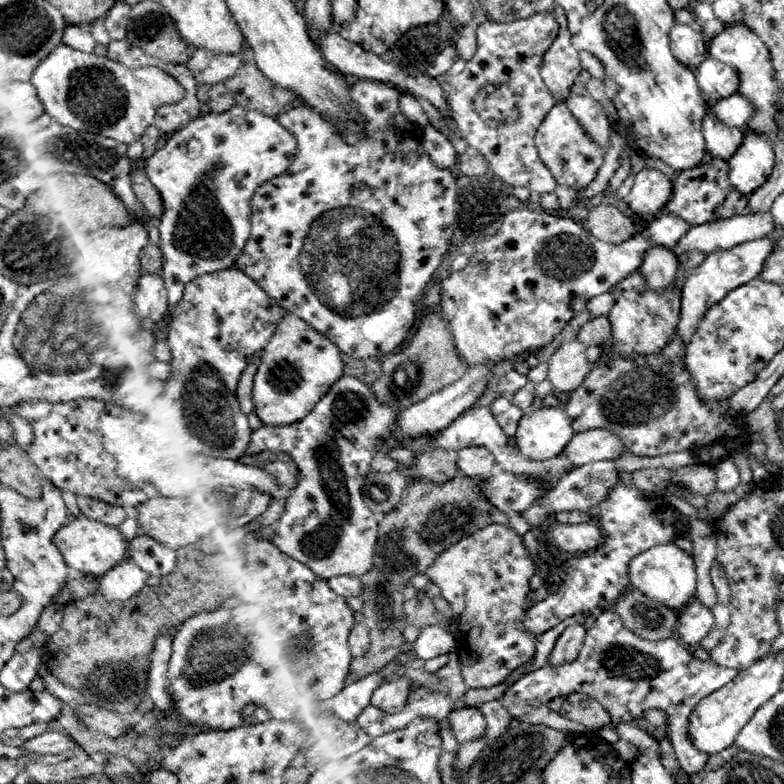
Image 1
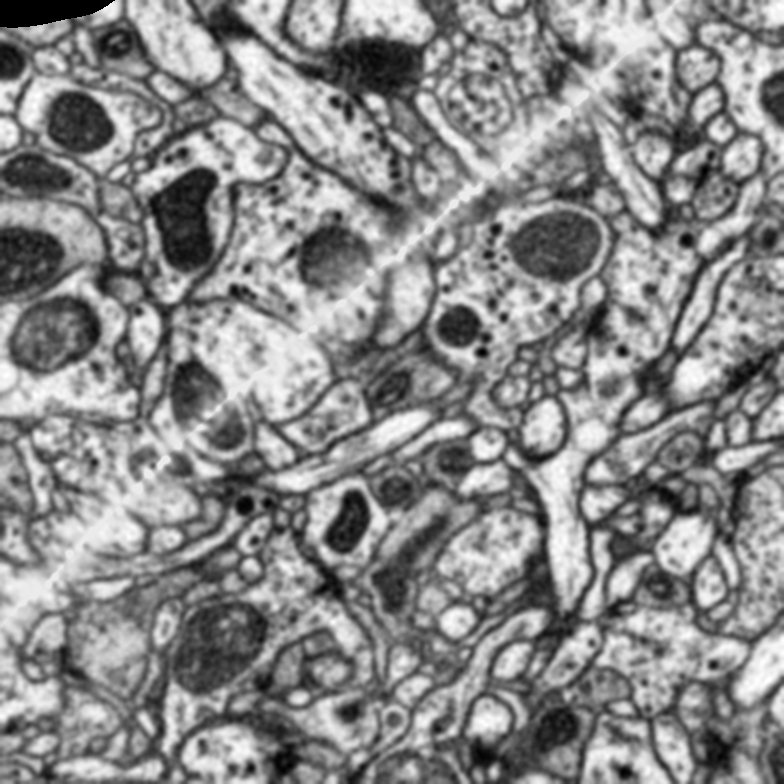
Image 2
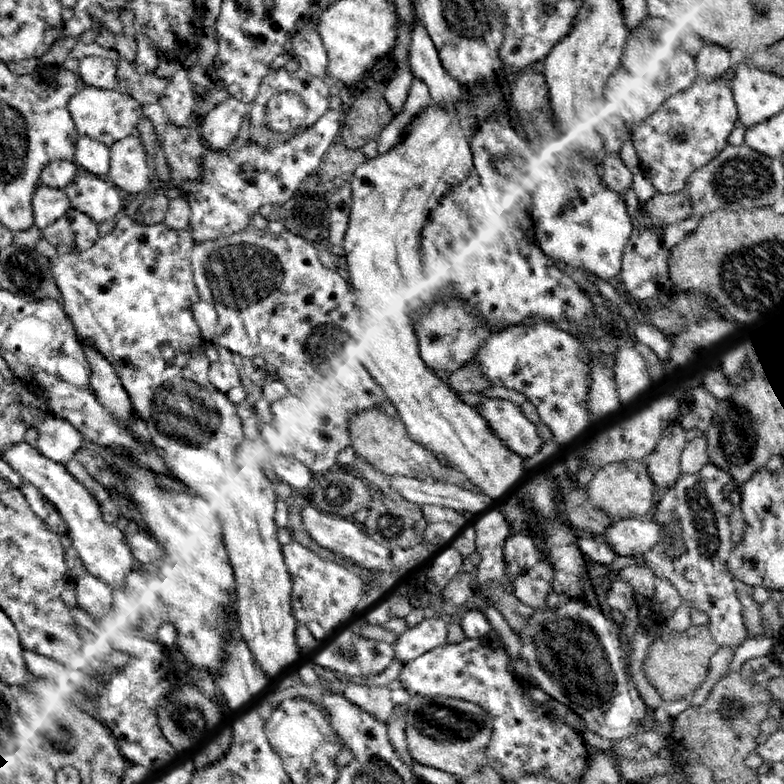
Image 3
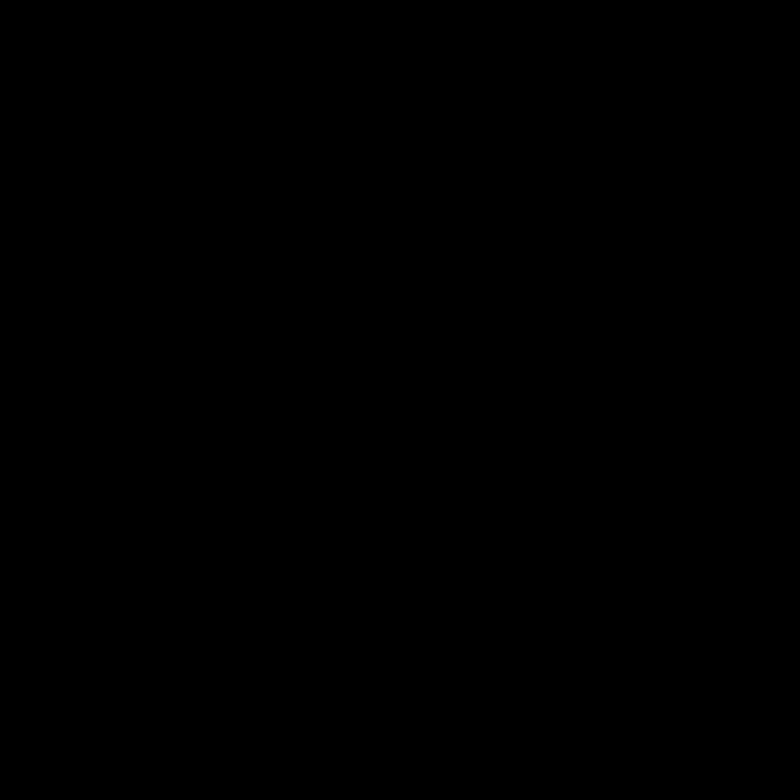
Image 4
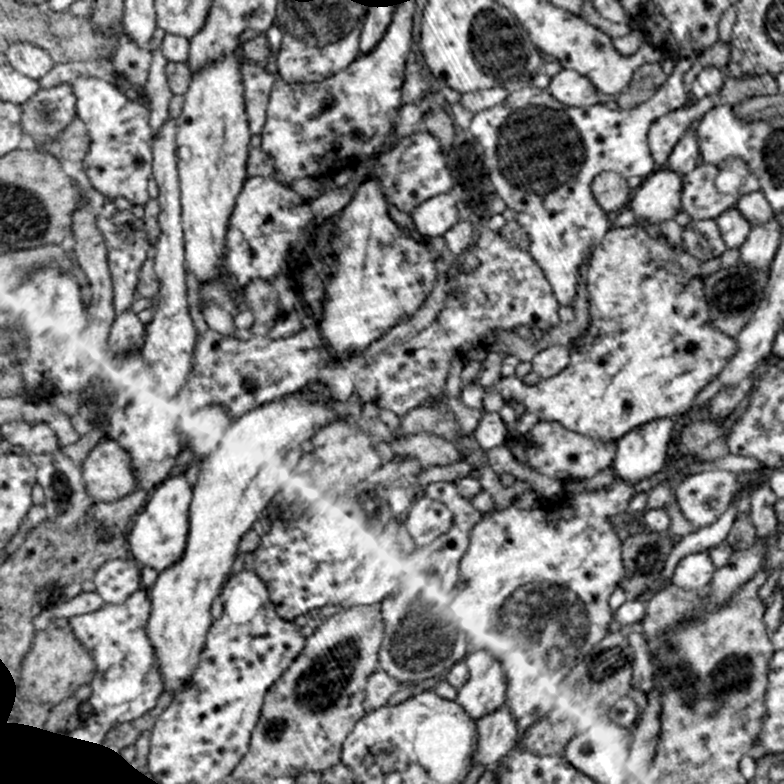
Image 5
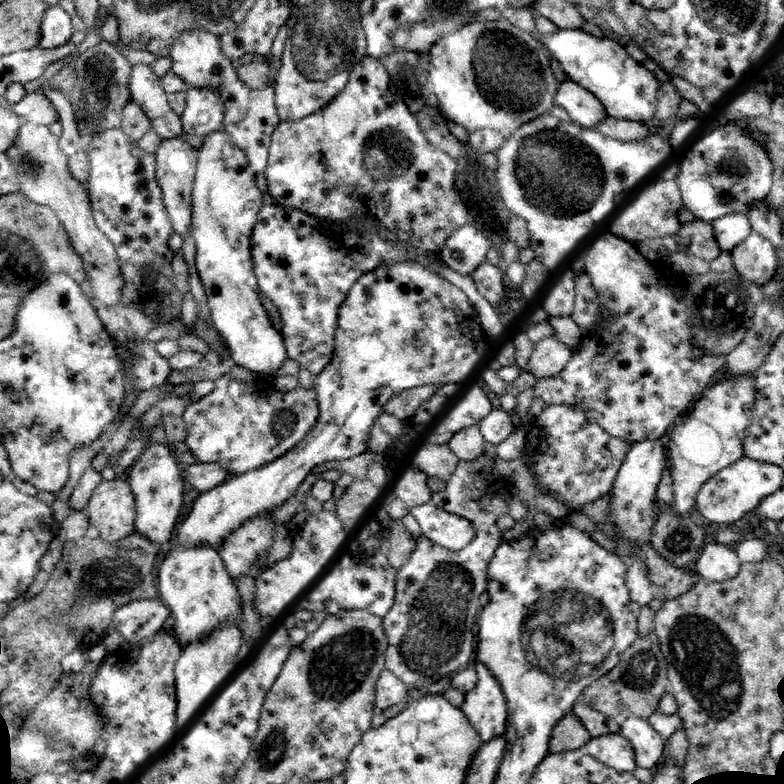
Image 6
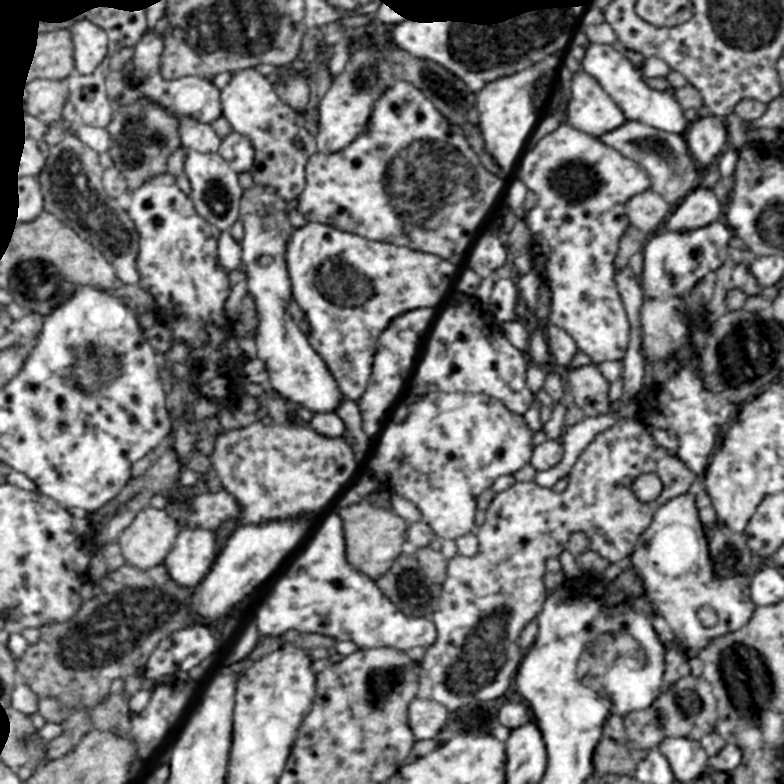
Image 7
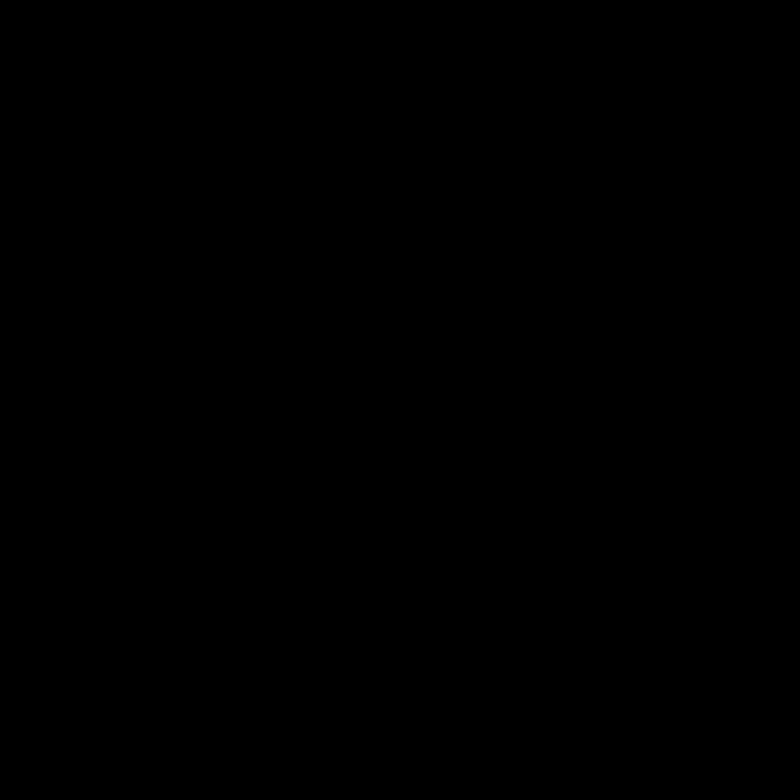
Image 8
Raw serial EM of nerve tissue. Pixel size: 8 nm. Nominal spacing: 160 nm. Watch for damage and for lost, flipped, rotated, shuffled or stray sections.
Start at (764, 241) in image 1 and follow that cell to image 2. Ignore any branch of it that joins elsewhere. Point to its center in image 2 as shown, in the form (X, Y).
(698, 311)

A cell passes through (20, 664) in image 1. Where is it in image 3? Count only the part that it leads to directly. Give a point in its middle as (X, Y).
(698, 504)

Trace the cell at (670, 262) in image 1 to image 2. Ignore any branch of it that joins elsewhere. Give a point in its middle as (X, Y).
(642, 197)

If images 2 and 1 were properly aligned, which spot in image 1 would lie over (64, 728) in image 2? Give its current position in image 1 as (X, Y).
(49, 734)

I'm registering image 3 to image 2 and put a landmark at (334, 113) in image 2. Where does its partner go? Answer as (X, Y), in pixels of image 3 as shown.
(433, 116)

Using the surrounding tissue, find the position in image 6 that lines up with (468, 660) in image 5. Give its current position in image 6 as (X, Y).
(477, 661)

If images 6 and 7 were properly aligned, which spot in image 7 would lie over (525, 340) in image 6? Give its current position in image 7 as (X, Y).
(574, 374)

